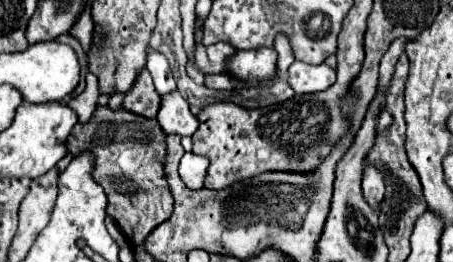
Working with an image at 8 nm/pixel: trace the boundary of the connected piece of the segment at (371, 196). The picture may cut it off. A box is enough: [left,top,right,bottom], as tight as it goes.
[363,166,383,208]

